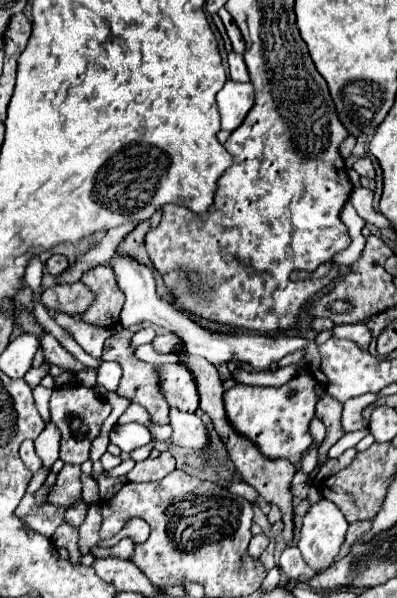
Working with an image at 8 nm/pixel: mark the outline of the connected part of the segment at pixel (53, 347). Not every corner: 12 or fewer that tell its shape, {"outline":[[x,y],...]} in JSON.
{"outline":[[50,332],[40,334],[50,364],[80,372],[84,366]]}

